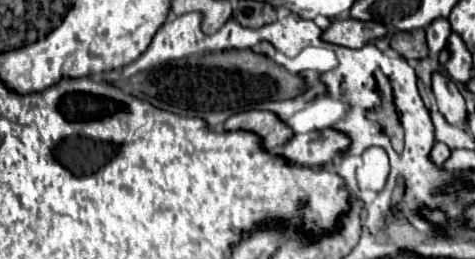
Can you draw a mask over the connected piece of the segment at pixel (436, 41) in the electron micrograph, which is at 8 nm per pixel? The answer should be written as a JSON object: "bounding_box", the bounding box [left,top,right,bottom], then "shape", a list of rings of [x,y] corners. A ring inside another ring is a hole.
{"bounding_box":[426,20,450,54],"shape":[[[434,20],[428,28],[426,28],[426,38],[428,38],[428,48],[432,54],[438,54],[446,42],[448,42],[448,36],[450,36],[450,24],[448,20]]]}

